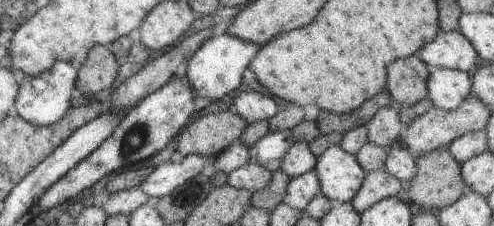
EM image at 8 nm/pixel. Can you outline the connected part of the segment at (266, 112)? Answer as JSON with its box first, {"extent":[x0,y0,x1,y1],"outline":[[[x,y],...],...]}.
{"extent":[228,91,279,124],"outline":[[[245,91],[233,98],[228,110],[250,124],[269,119],[279,107],[279,102],[272,96],[261,95],[258,91]]]}

